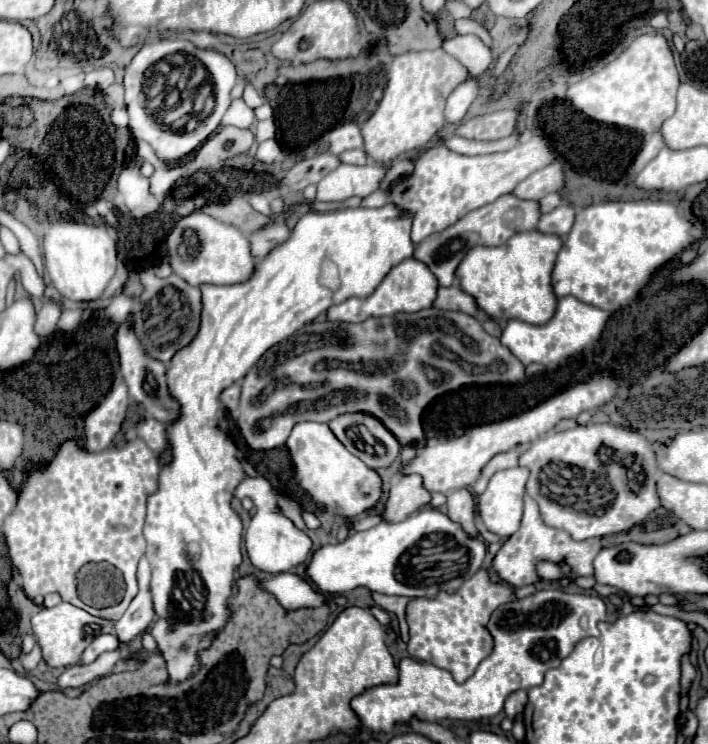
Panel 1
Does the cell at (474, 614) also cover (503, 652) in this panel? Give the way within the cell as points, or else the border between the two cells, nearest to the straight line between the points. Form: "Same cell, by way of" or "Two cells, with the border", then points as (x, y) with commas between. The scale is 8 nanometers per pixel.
Two cells, with the border (472, 677), (480, 662), (492, 653), (494, 647), (493, 636), (487, 627), (492, 614), (502, 604), (515, 602)

